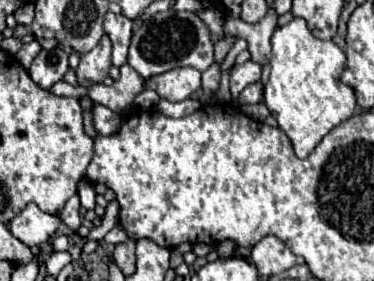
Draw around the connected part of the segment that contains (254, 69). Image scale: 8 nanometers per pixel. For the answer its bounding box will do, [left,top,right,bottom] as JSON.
[230,61,262,99]

